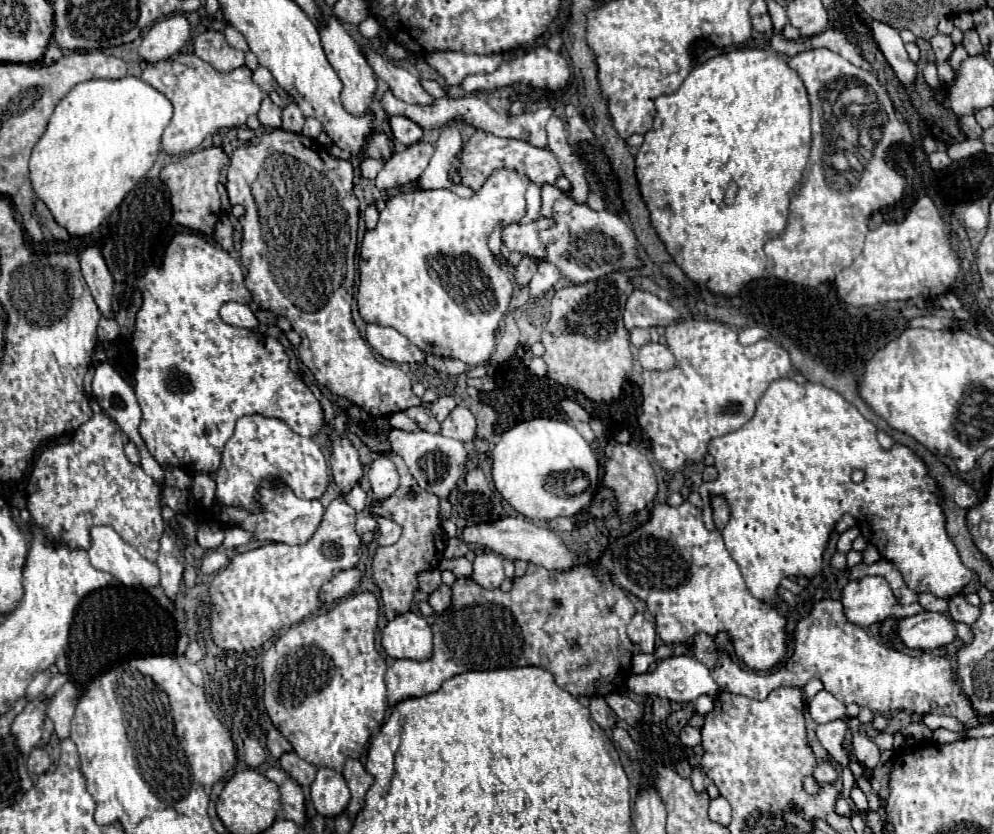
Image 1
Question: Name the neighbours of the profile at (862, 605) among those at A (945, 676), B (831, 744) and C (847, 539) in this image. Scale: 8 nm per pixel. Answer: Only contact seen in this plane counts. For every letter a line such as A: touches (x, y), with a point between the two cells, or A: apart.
A: touches (848, 618)
B: apart
C: apart

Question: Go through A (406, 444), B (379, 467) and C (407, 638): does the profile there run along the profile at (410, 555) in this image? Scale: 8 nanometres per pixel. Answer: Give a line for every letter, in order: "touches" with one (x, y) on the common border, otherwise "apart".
A: touches (413, 477)
B: touches (398, 483)
C: touches (398, 615)

